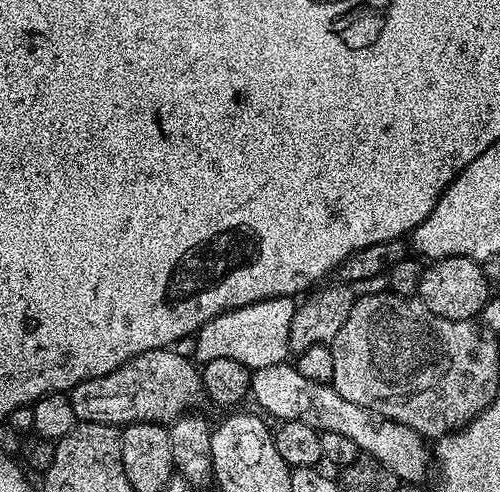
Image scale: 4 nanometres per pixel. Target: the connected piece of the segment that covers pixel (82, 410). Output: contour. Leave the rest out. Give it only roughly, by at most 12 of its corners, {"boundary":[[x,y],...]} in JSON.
{"boundary":[[147,350],[79,382],[78,421],[172,422],[203,400],[198,365]]}

